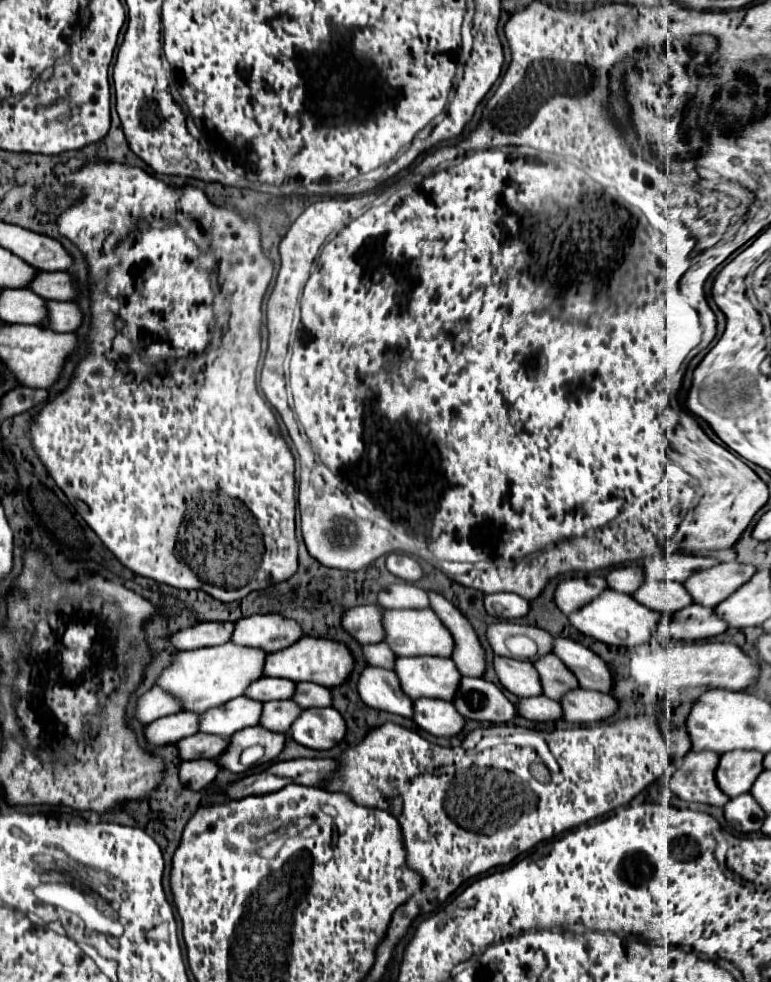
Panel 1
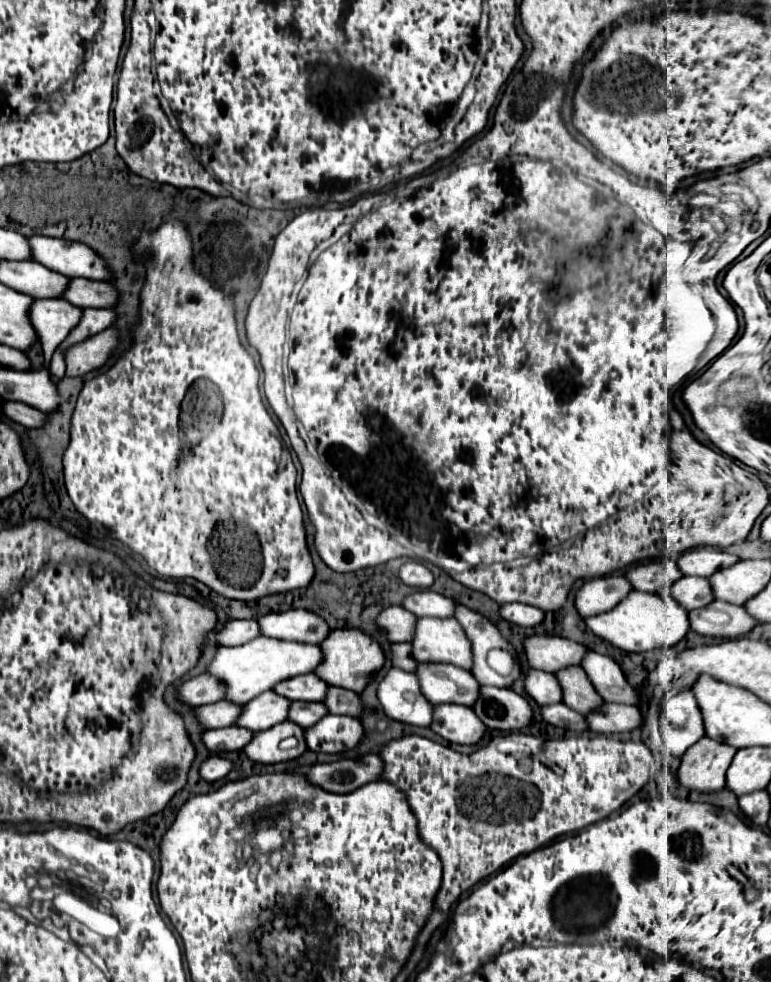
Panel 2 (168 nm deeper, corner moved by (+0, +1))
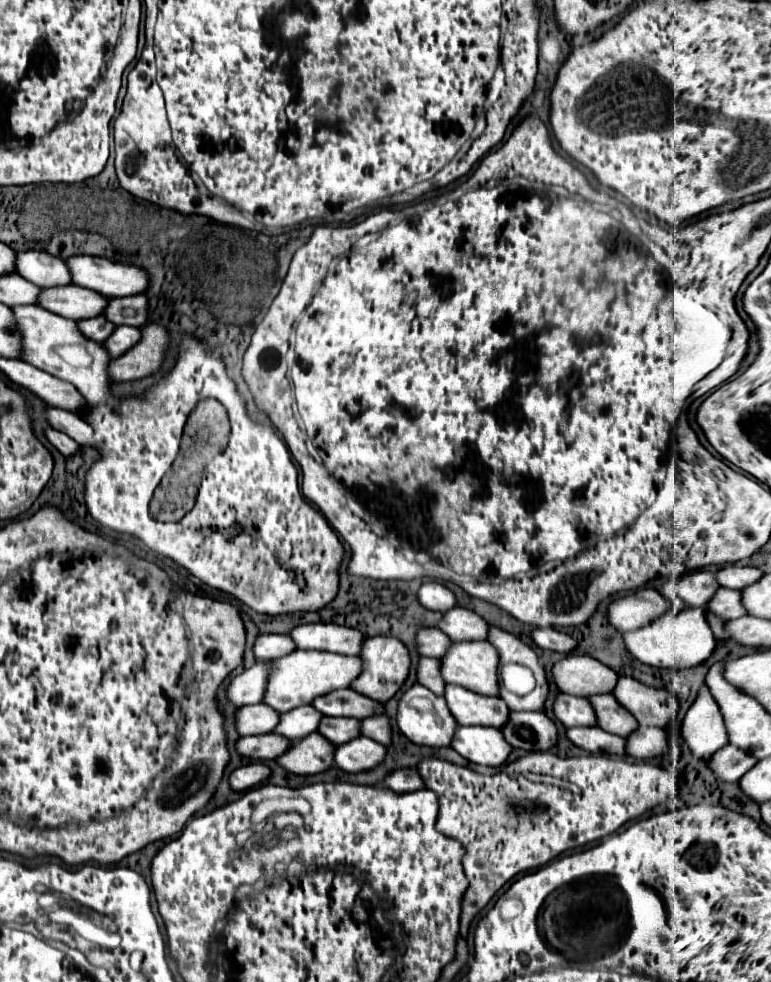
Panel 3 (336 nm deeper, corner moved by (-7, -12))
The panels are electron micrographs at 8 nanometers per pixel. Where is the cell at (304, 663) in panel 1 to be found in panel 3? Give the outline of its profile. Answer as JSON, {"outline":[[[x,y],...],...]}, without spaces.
{"outline":[[[372,637],[372,639],[366,639],[362,643],[360,657],[364,661],[364,671],[352,683],[352,689],[366,695],[366,697],[372,697],[380,703],[386,703],[388,699],[392,699],[396,695],[396,691],[404,685],[404,681],[410,673],[412,661],[410,661],[410,653],[408,653],[406,645],[400,643],[400,639],[394,639],[394,637]]]}

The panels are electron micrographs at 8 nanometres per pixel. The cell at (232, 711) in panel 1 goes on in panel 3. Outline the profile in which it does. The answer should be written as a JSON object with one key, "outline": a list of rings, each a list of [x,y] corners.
{"outline":[[[312,705],[292,709],[288,713],[282,713],[282,719],[280,719],[278,727],[274,729],[274,733],[280,733],[280,735],[288,737],[290,741],[298,741],[304,735],[318,731],[322,717],[324,715],[320,715],[320,711],[316,711]]]}

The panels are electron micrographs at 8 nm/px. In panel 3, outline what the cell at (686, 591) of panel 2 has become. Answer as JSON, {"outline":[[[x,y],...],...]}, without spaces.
{"outline":[[[724,587],[714,595],[714,599],[708,603],[706,609],[720,615],[726,621],[748,615],[742,605],[742,593],[734,591],[734,589],[724,589]]]}

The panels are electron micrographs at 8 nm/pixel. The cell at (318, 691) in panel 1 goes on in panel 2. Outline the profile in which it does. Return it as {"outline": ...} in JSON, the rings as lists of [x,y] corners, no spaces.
{"outline":[[[329,686],[327,696],[323,700],[329,714],[345,714],[345,716],[357,716],[361,714],[361,702],[359,696],[351,690]]]}

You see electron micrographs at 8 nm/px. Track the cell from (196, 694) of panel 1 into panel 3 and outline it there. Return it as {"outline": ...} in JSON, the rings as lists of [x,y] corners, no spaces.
{"outline":[[[296,649],[294,653],[272,661],[274,673],[268,681],[264,703],[274,707],[276,711],[292,711],[302,705],[310,705],[312,699],[320,695],[328,695],[336,689],[346,689],[354,679],[358,679],[362,671],[362,659],[360,657],[346,657],[338,653],[328,651],[302,651]]]}

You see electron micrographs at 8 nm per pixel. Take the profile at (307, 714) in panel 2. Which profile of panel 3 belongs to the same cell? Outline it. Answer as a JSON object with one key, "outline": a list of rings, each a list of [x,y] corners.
{"outline":[[[324,717],[320,723],[320,733],[334,745],[348,743],[360,737],[360,721],[348,717]]]}

